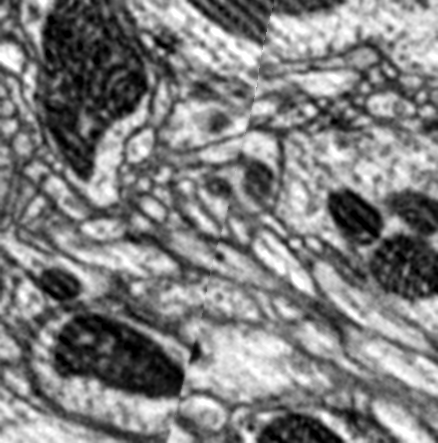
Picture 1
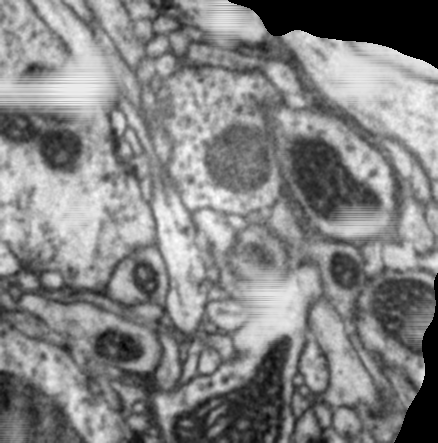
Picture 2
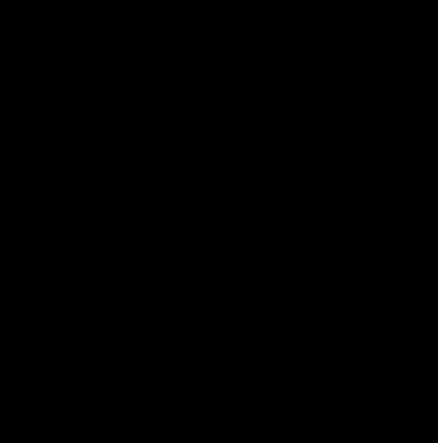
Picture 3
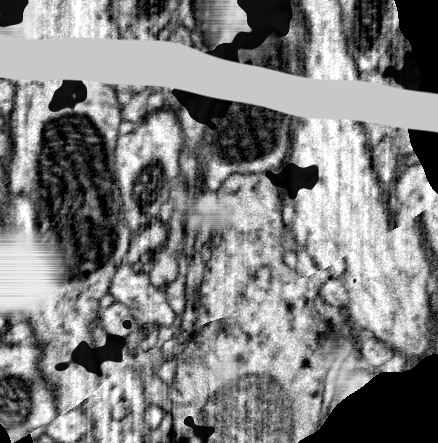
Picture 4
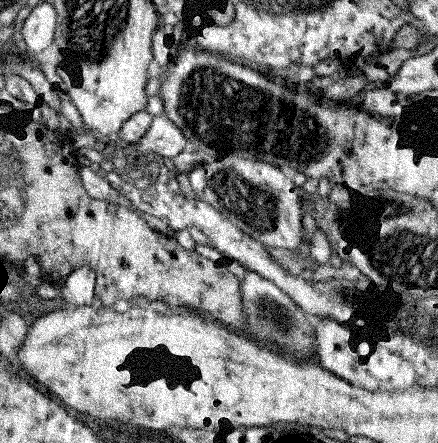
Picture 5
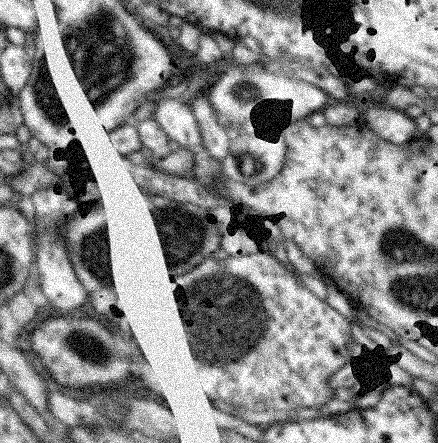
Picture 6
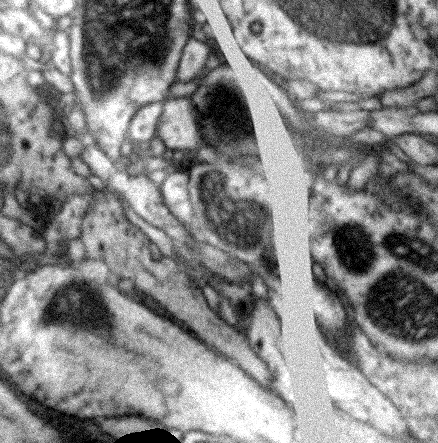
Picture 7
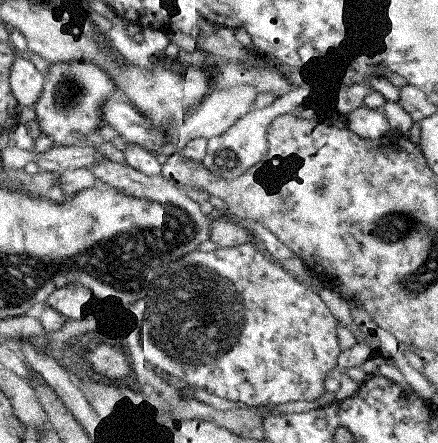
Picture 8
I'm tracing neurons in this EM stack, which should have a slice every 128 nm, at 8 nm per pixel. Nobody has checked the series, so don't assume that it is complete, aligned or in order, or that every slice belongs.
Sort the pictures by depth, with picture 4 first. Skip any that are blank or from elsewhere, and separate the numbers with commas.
4, 5, 7, 1, 2, 6, 8

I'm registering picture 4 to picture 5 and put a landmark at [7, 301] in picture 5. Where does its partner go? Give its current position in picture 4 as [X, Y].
[355, 360]

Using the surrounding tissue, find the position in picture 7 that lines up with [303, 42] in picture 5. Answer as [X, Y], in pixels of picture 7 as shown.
[349, 66]

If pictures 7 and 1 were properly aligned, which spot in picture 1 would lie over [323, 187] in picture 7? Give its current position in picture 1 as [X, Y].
[303, 158]

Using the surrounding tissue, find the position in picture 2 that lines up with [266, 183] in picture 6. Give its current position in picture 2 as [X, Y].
[144, 259]

